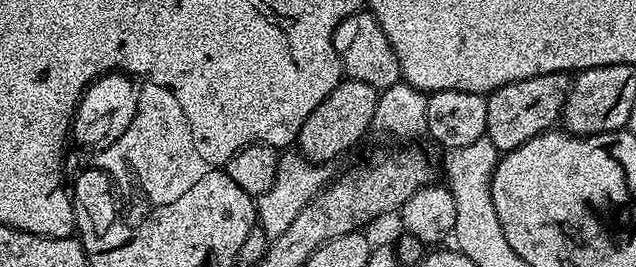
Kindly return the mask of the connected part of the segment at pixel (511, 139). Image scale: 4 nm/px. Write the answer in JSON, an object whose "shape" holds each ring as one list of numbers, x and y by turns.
{"shape":[[547,73,514,83,506,83,487,94,486,139,494,143,501,154,509,153,514,147,522,147,534,135,547,133,552,125,561,120,566,95,572,86,572,77,566,73]]}

